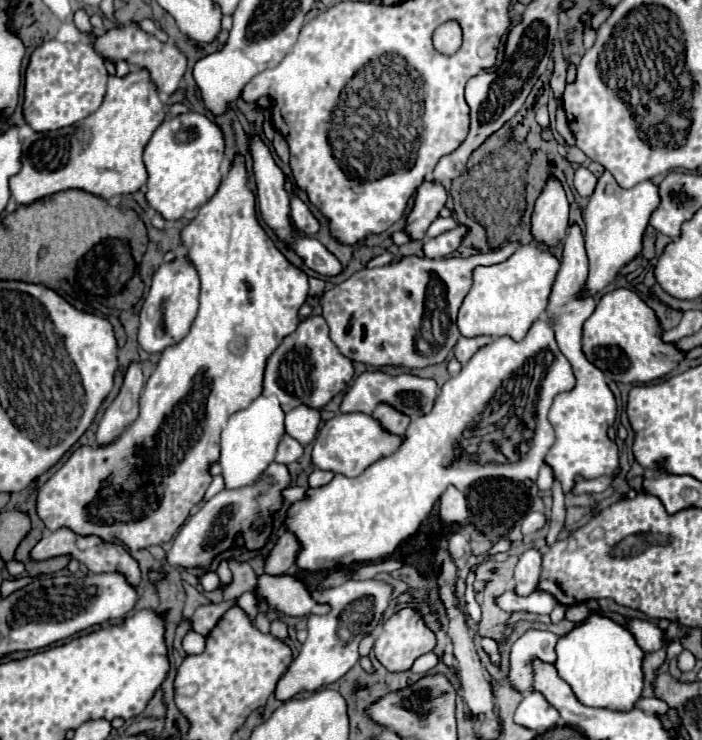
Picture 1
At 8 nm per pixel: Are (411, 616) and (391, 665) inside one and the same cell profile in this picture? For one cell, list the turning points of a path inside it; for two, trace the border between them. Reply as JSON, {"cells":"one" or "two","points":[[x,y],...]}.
{"cells":"one","points":[[405,642]]}

